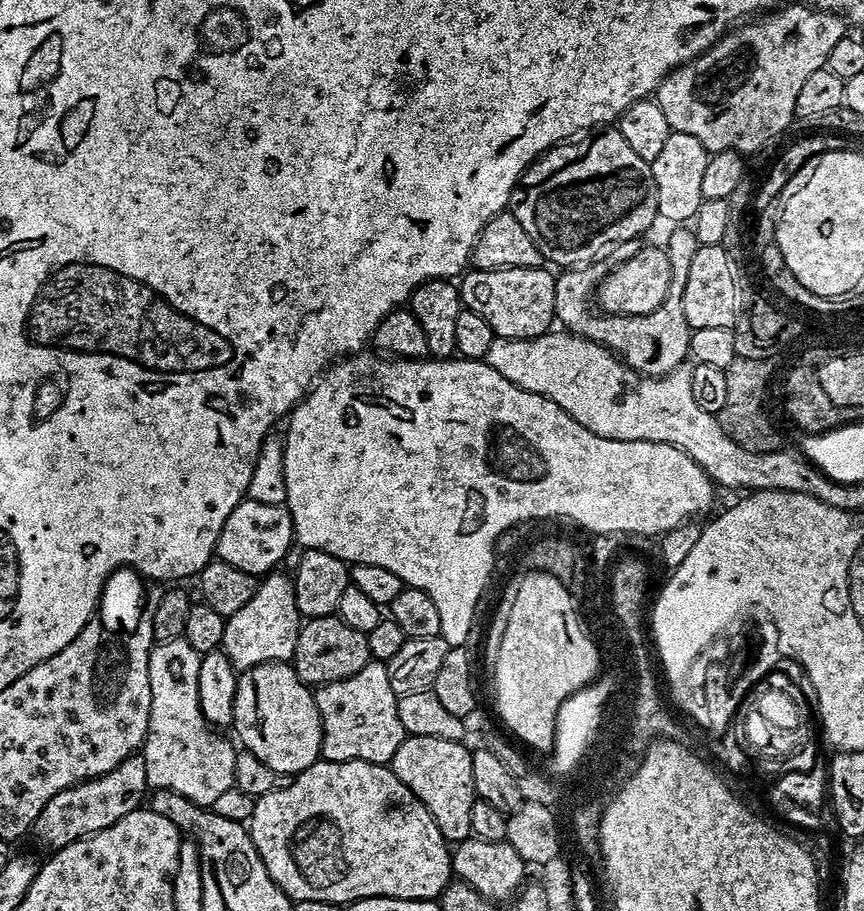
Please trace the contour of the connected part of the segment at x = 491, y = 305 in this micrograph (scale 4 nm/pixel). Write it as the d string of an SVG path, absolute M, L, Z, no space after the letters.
M541 266L538 268L478 268L475 270L468 270L459 277L458 287L460 290L460 302L463 307L474 310L474 314L479 314L480 317L486 318L486 322L490 322L493 333L496 336L501 336L507 340L534 340L538 336L544 335L553 327L554 317L556 315L556 307L554 306L554 298L556 297L556 276L553 273L548 273L547 267Z

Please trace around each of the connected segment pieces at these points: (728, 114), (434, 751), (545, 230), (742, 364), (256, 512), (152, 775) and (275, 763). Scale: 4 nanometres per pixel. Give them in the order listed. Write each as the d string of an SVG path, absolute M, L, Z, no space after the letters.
M800 2L789 8L777 7L752 23L744 22L733 27L701 56L672 69L654 93L656 104L662 106L662 114L666 114L669 129L698 138L698 142L702 142L702 146L710 154L749 154L748 152L758 151L767 140L782 135L787 130L788 123L796 116L798 94L802 91L806 78L809 74L814 74L814 70L827 65L830 50L834 50L838 38L846 35L843 16L834 12L819 12L817 8L805 8Z
M405 735L404 741L394 750L392 773L426 806L430 818L449 842L459 842L472 835L470 810L478 799L474 773L471 770L472 753L467 743L446 738L422 738Z
M616 126L605 127L587 138L555 144L521 174L510 201L512 216L518 218L518 226L530 234L545 261L549 265L561 264L559 267L564 270L591 265L591 260L603 248L611 244L624 244L642 235L652 223L657 223L657 206L658 198L649 161L634 154Z
M737 356L736 360L724 369L726 406L722 406L718 419L724 433L734 442L738 442L738 446L751 452L779 452L782 448L780 432L772 425L772 420L764 409L764 395L767 394L768 383L772 380L772 366L772 360Z
M245 498L230 512L223 524L215 555L217 559L229 562L230 566L259 577L273 571L281 563L294 541L293 520L285 505L269 506Z
M182 638L162 640L155 645L156 649L148 652L148 673L150 674L150 718L148 719L148 737L144 740L142 755L146 762L146 778L149 789L170 790L190 798L190 802L201 806L210 806L218 802L226 790L234 787L234 762L237 745L217 734L205 720L198 702L198 670L201 653L194 650Z
M291 663L259 664L237 675L231 727L236 728L235 739L250 754L254 754L258 762L266 762L270 770L281 772L284 776L293 777L321 759L322 730L320 715L316 709L316 697L313 689L298 678L296 669Z

